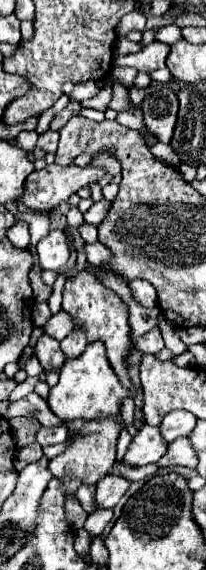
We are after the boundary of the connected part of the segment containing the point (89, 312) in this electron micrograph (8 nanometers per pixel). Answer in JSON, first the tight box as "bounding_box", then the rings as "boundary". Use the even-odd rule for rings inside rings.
{"bounding_box":[61,270,143,428],"boundary":[[[83,270],[79,272],[75,278],[69,278],[65,282],[65,292],[63,292],[63,304],[61,308],[73,318],[73,326],[75,330],[83,330],[87,336],[87,342],[97,342],[101,340],[105,344],[107,350],[107,360],[115,372],[115,376],[119,378],[119,382],[129,390],[129,394],[135,400],[135,428],[143,426],[143,394],[139,392],[139,388],[133,386],[131,378],[129,378],[129,370],[127,370],[127,354],[131,350],[131,326],[129,326],[129,308],[127,304],[105,284],[101,284],[91,272]]]}

